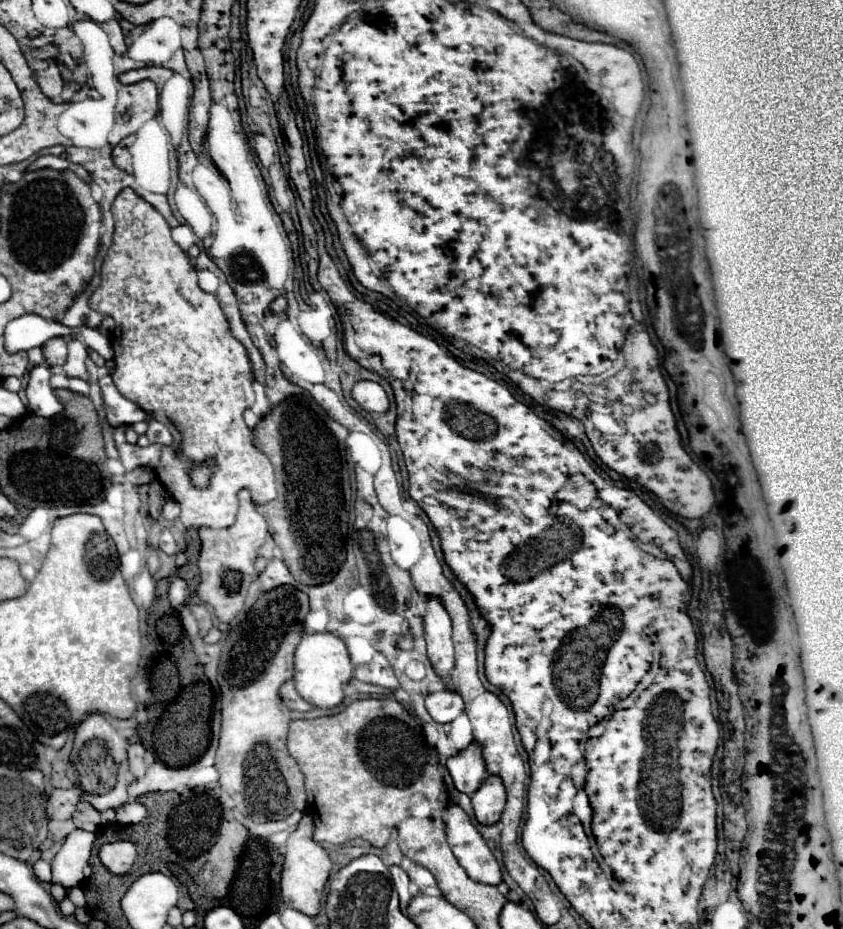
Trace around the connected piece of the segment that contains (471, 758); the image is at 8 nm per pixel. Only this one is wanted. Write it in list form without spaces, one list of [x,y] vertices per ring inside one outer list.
[[[472,741],[464,751],[450,757],[446,767],[454,779],[456,789],[472,795],[480,787],[480,783],[486,779],[486,763],[482,757],[482,745],[478,741]]]

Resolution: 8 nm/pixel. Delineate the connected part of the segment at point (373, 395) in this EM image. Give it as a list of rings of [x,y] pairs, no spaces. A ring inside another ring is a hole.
[[[358,381],[352,389],[352,397],[364,411],[370,413],[384,413],[390,409],[386,391],[374,381]]]

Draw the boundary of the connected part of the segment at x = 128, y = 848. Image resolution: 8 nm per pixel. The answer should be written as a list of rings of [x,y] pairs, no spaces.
[[[130,841],[106,843],[100,847],[98,857],[112,875],[128,875],[130,867],[134,865],[134,859],[136,859],[136,845]]]

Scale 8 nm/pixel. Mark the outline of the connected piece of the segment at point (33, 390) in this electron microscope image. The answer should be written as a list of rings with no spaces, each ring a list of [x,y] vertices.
[[[36,365],[30,369],[30,381],[26,387],[28,409],[40,417],[54,417],[62,411],[60,401],[54,395],[54,389],[48,385],[50,371],[46,365]]]

